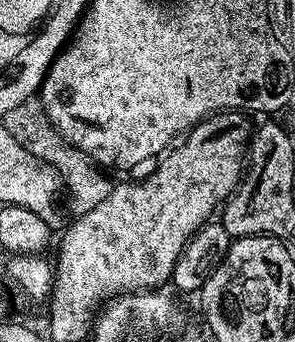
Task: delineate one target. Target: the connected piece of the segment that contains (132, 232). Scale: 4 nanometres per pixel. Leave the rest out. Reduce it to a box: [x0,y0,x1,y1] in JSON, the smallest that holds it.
[57,110,253,305]

